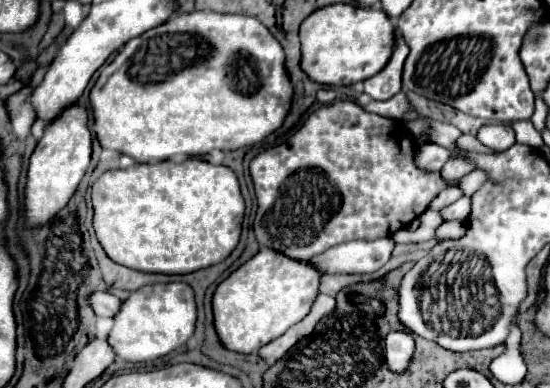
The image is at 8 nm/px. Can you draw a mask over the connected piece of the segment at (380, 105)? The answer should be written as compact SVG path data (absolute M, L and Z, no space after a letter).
M399 91L395 97L391 97L389 101L373 101L369 99L367 95L359 95L357 97L357 103L369 111L369 113L377 113L381 117L389 117L389 119L397 119L401 121L405 113L409 111L415 111L415 107L409 103L407 99L407 93L405 91Z

